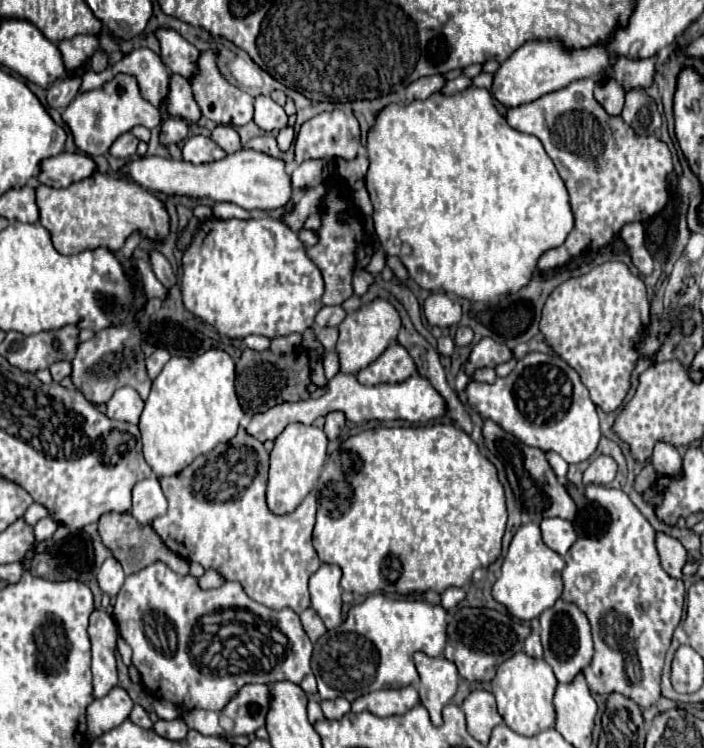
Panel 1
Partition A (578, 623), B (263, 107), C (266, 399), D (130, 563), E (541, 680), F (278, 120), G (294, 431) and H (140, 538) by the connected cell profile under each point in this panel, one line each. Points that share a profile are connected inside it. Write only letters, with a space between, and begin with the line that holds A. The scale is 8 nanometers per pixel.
A
B F
C
D H
E
G

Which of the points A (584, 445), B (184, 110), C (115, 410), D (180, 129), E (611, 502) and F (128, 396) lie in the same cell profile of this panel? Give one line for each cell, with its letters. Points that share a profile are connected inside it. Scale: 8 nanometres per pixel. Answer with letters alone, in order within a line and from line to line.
A
B
C F
D
E

